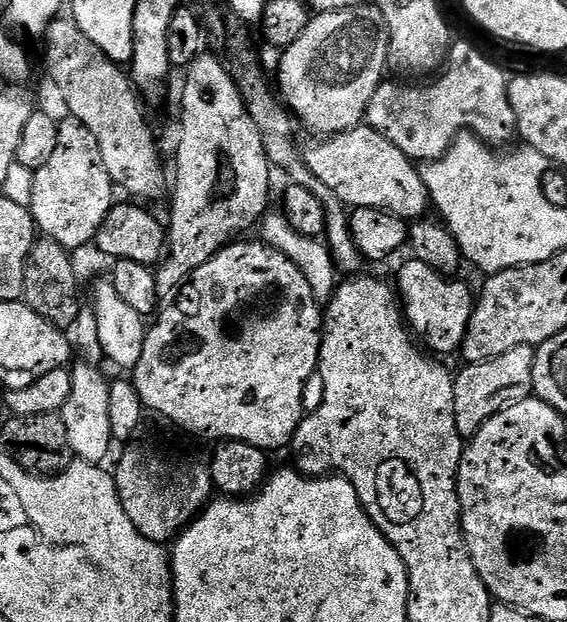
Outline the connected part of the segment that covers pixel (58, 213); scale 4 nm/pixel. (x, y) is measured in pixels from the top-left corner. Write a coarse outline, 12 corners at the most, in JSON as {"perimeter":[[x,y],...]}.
{"perimeter":[[66,116],[28,207],[68,251],[115,204],[97,137]]}

